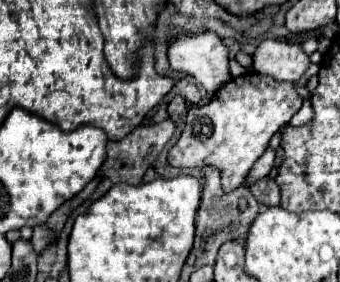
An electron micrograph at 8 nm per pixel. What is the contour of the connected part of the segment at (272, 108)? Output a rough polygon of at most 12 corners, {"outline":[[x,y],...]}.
{"outline":[[257,72],[189,108],[177,168],[217,166],[229,192],[303,98]]}

